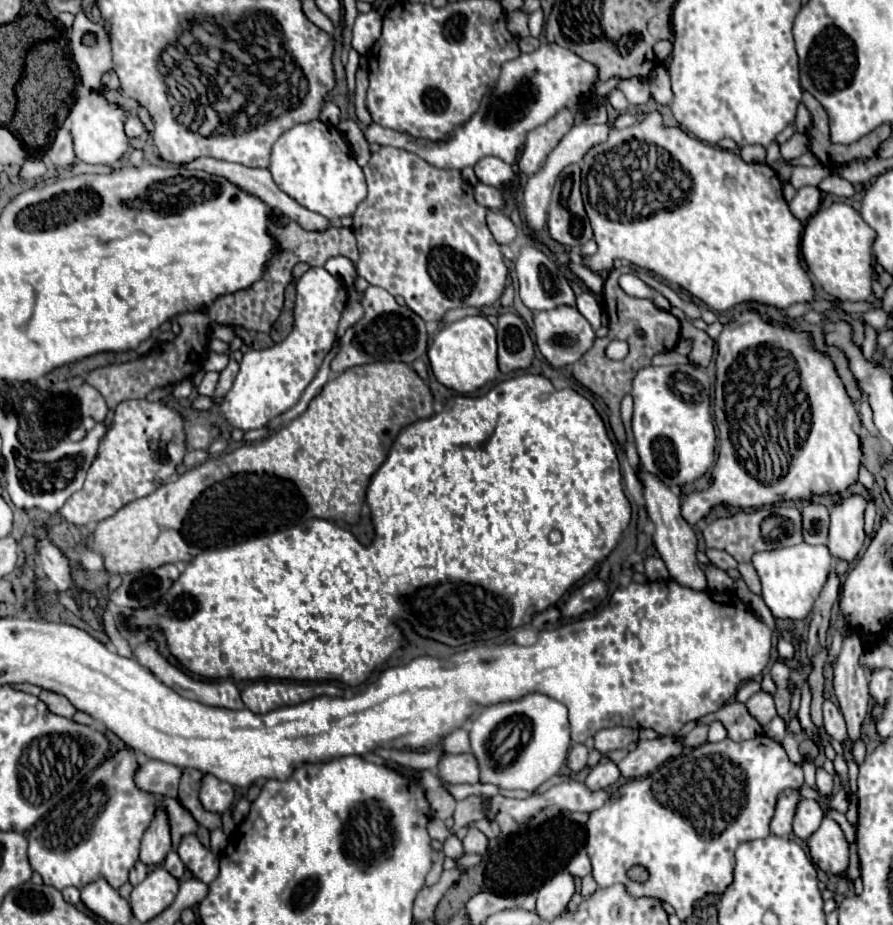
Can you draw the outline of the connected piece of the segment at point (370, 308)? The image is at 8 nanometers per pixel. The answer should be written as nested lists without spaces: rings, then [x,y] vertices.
[[[369,286],[365,290],[363,298],[363,320],[355,324],[355,330],[345,330],[345,334],[339,338],[339,352],[331,360],[331,372],[339,374],[347,368],[353,368],[357,364],[371,364],[371,362],[413,362],[421,358],[427,352],[427,330],[425,322],[407,308],[399,306],[397,300],[383,288]]]

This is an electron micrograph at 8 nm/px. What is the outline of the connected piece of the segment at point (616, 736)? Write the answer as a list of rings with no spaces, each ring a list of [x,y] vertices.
[[[609,728],[609,730],[599,730],[595,734],[595,750],[599,750],[601,754],[619,750],[619,748],[627,748],[631,742],[639,740],[639,732],[633,728]]]

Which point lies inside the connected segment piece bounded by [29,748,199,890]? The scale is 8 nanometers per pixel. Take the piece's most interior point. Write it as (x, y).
(95, 833)

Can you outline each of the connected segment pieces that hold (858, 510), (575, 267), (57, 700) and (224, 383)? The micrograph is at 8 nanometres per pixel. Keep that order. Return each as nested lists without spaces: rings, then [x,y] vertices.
[[[849,496],[831,510],[827,548],[833,558],[853,562],[861,552],[865,542],[865,532],[863,532],[865,506],[867,502],[863,496]]]
[[[570,259],[568,261],[568,268],[580,278],[587,288],[592,291],[597,297],[598,300],[602,302],[602,292],[604,287],[604,280],[585,268],[582,264],[577,264],[572,262]]]
[[[41,690],[39,694],[39,700],[43,700],[47,704],[47,710],[63,716],[63,718],[71,718],[77,710],[73,708],[71,702],[67,702],[65,696],[59,696],[55,692],[49,692],[49,690]]]
[[[231,358],[229,366],[219,374],[219,382],[217,382],[217,388],[215,388],[215,392],[213,392],[215,404],[219,404],[219,402],[223,400],[223,396],[229,392],[231,384],[233,384],[233,380],[235,380],[235,376],[237,376],[237,370],[239,370],[239,364]]]

